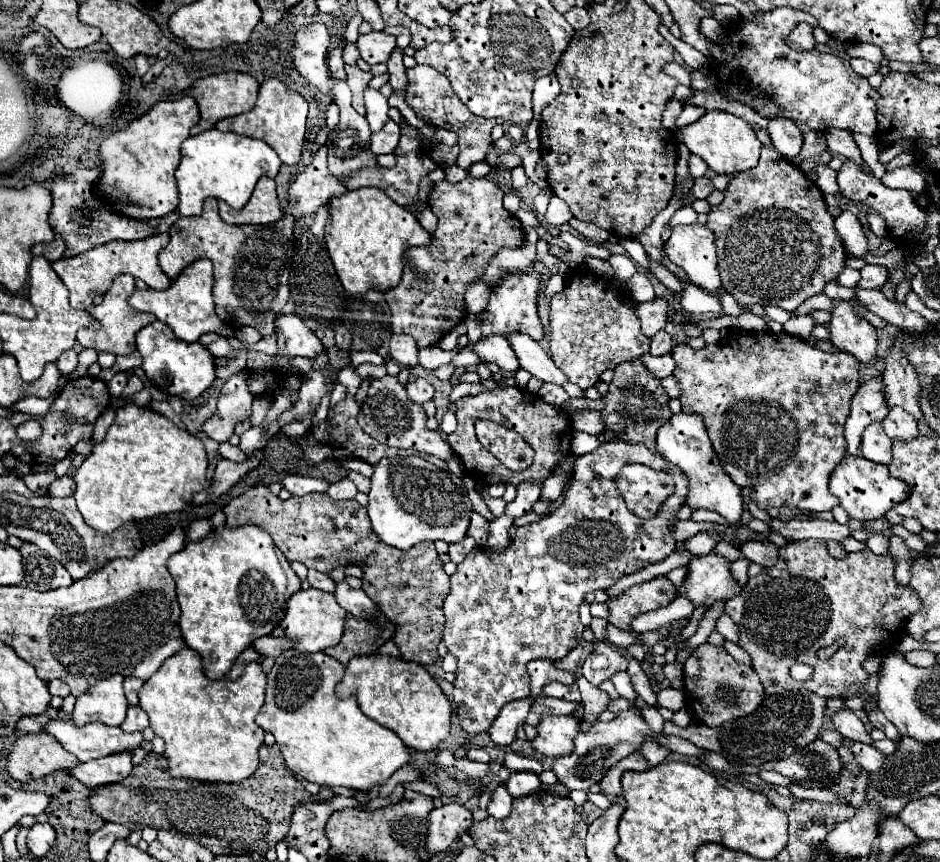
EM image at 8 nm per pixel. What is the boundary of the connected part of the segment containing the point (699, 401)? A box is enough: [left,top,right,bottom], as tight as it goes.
[672,329,858,511]

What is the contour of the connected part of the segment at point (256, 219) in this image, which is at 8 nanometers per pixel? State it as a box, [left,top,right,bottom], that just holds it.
[220,177,284,225]

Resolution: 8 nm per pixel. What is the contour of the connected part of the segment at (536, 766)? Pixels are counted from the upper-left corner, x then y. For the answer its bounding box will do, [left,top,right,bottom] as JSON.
[504,752,543,774]

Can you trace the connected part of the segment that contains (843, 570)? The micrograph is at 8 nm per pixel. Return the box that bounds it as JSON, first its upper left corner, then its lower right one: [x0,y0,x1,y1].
[726,539,920,699]

